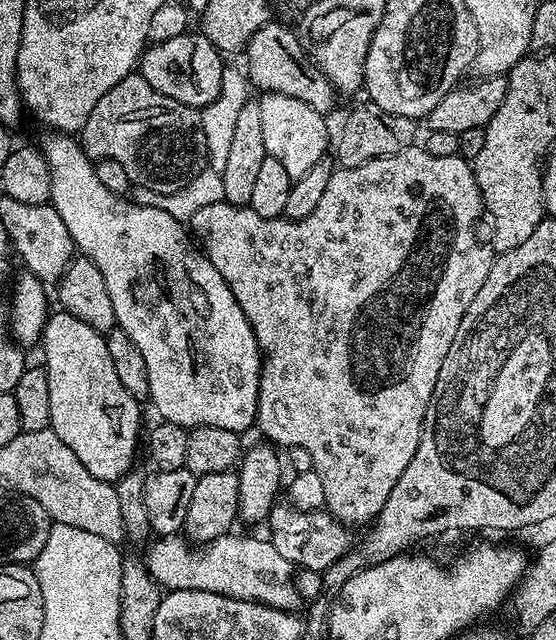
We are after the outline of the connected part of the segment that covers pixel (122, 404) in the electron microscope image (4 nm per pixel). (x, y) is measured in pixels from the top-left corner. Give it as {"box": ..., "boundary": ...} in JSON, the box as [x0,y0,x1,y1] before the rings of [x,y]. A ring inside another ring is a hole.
{"box":[42,311,142,481],"boundary":[[[56,311],[44,324],[43,345],[42,368],[50,383],[50,427],[94,479],[119,481],[133,468],[136,444],[142,441],[142,405],[118,380],[105,334],[74,315]]]}

